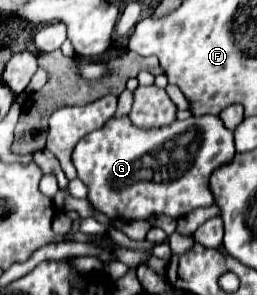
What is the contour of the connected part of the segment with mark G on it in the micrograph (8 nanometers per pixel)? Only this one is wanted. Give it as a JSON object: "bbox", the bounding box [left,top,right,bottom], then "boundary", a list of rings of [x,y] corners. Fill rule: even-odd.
{"bbox":[73,116,235,220],"boundary":[[[121,116],[121,118],[111,118],[103,128],[97,128],[93,130],[91,134],[87,134],[85,138],[81,138],[81,142],[75,146],[73,150],[73,166],[77,168],[77,176],[85,182],[85,186],[89,188],[89,202],[103,214],[107,214],[111,220],[147,220],[151,216],[171,216],[171,218],[183,218],[187,216],[189,212],[197,210],[197,208],[207,208],[207,206],[213,206],[215,204],[215,198],[213,198],[213,192],[209,190],[209,178],[213,174],[213,170],[229,164],[233,160],[233,154],[235,154],[235,146],[233,146],[233,132],[227,130],[221,122],[219,116],[201,116],[201,118],[187,118],[187,120],[179,120],[179,122],[173,122],[169,126],[163,126],[163,128],[137,128],[129,122],[129,116]],[[147,156],[151,158],[153,162],[153,168],[143,168],[143,160],[147,160]]]}

